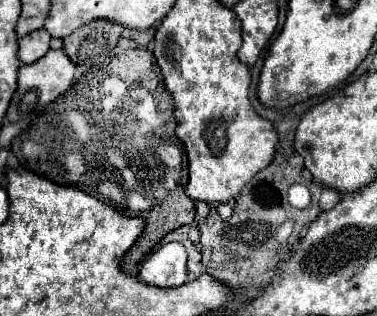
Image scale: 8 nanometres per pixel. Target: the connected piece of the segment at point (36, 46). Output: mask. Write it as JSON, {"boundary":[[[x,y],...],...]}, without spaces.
{"boundary":[[[45,28],[41,30],[35,30],[23,38],[19,38],[19,52],[17,52],[17,58],[23,62],[23,64],[33,64],[35,60],[43,58],[49,50],[49,42],[51,42],[51,36]]]}

